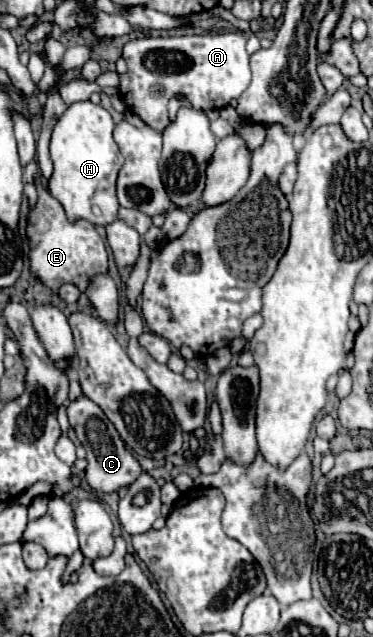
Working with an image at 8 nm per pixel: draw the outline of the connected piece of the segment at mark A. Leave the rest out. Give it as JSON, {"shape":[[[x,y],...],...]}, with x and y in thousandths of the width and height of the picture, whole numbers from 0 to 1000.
{"shape":[[[646,49],[576,52],[576,55],[491,55],[491,58],[383,58],[335,68],[330,93],[340,96],[340,115],[319,118],[319,143],[340,171],[373,181],[405,203],[437,209],[448,199],[448,162],[453,155],[491,149],[523,171],[598,171],[619,155],[646,152],[646,146],[673,130],[668,83],[657,80],[657,55]]]}

